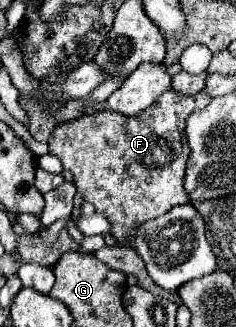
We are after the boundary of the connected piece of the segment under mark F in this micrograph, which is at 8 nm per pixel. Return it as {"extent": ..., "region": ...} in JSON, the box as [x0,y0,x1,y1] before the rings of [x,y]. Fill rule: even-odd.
{"extent":[49,90,211,248],"region":[[[173,90],[165,92],[155,106],[149,106],[143,114],[127,118],[117,112],[97,112],[95,116],[81,116],[73,122],[59,124],[49,138],[49,154],[57,156],[65,170],[73,172],[75,186],[83,194],[83,200],[95,206],[95,212],[101,212],[111,224],[111,236],[119,246],[131,248],[131,234],[143,226],[143,222],[155,220],[173,206],[189,202],[189,196],[183,188],[185,162],[189,158],[189,146],[185,138],[185,122],[191,112],[205,108],[211,98],[201,90],[195,96],[183,96]]]}

